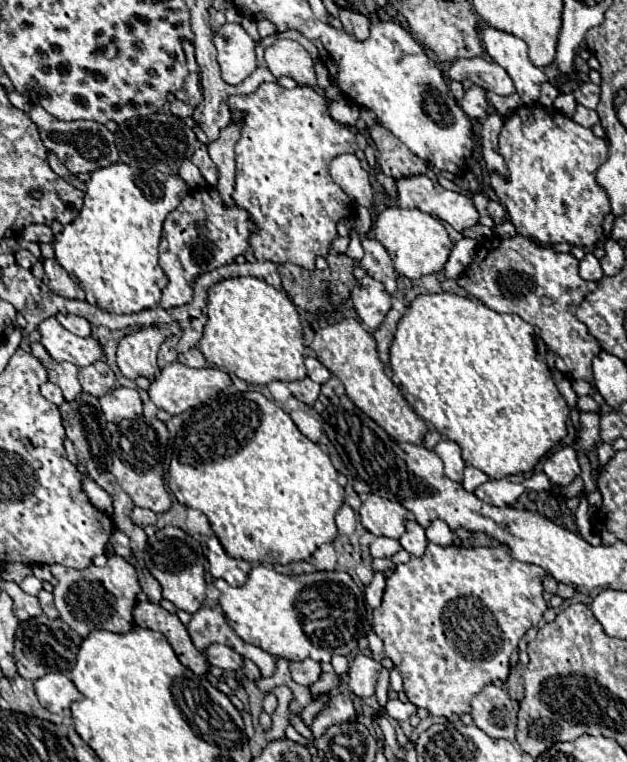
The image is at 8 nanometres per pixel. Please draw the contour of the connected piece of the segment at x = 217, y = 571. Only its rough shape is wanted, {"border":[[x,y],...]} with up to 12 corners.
{"border":[[215,535],[209,537],[209,571],[229,585],[247,581],[249,561],[229,557]]}

